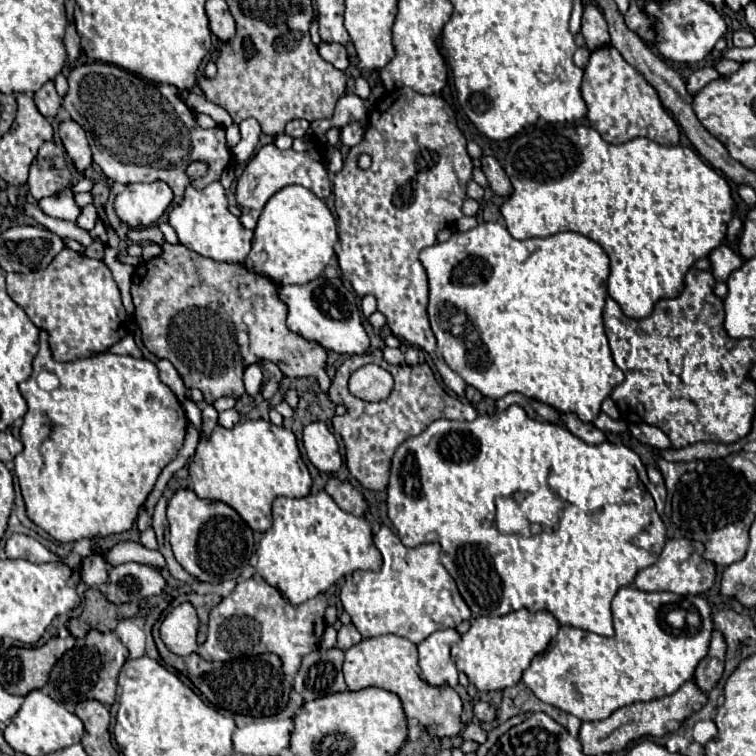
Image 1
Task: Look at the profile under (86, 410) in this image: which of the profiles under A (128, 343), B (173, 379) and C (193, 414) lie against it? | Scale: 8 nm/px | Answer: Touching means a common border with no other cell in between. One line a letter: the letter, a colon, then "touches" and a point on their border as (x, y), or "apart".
A: touches (125, 355)
B: touches (166, 384)
C: touches (184, 412)

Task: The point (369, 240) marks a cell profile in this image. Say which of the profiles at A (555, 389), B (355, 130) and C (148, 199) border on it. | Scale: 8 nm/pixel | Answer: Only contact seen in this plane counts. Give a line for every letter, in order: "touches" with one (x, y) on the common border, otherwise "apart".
A: touches (427, 296)
B: touches (362, 137)
C: apart

